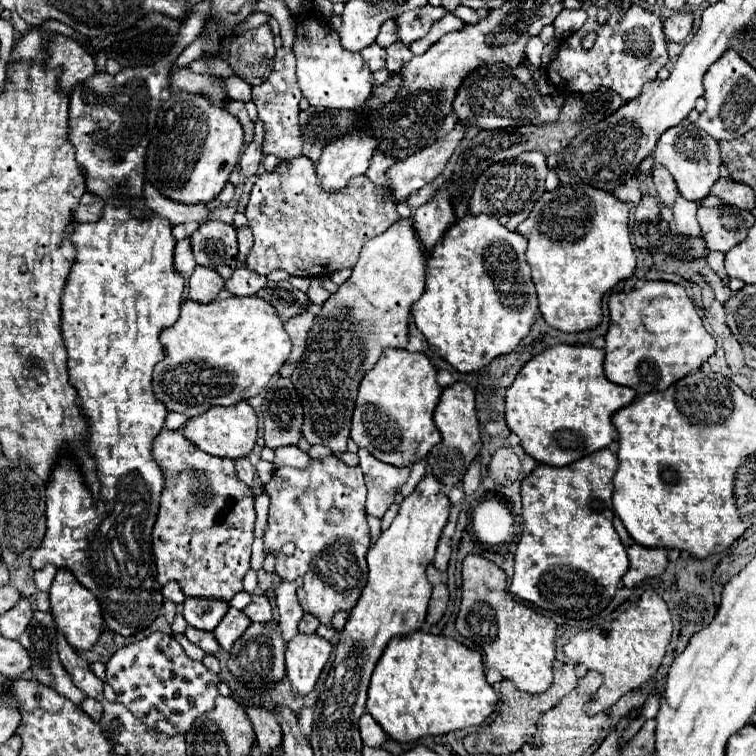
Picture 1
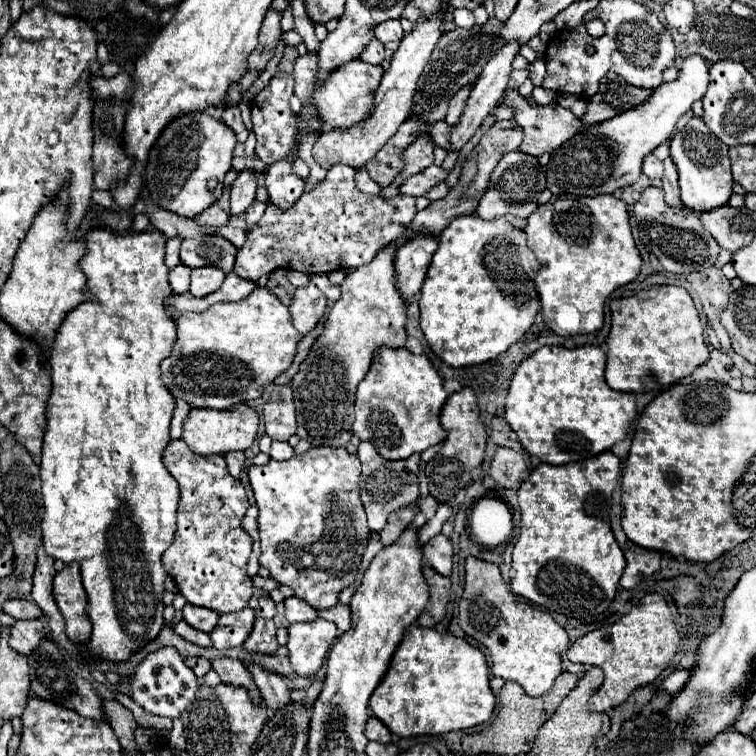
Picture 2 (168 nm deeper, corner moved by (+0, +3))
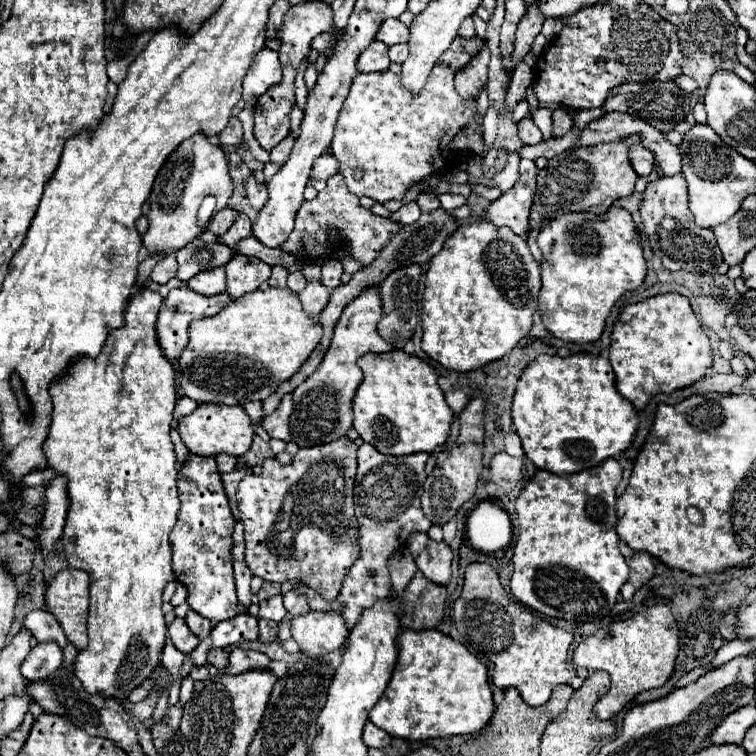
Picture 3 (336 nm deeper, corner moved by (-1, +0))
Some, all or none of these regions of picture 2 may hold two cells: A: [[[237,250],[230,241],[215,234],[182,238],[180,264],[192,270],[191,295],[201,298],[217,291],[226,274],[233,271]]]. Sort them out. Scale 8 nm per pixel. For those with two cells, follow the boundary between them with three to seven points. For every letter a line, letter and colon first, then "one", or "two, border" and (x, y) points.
A: two, border (192, 270), (198, 266), (213, 265), (217, 266), (225, 274)

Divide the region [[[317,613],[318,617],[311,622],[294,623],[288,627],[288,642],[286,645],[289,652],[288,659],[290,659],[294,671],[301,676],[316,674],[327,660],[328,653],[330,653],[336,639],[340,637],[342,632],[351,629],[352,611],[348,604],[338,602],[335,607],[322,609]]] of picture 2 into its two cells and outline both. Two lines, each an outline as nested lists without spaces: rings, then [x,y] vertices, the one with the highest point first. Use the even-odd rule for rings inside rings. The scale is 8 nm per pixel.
[[[338,602],[335,607],[322,609],[317,611],[317,613],[319,618],[335,623],[335,626],[338,627],[338,631],[341,633],[347,632],[348,629],[351,629],[352,611],[348,604]]]
[[[316,617],[311,622],[294,623],[288,627],[288,659],[301,676],[316,674],[341,632],[335,623]]]

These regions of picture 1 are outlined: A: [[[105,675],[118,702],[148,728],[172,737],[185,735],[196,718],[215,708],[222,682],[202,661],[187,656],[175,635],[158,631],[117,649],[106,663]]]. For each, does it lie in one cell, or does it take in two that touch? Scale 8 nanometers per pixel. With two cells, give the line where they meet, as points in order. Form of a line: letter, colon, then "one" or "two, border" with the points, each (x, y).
A: one

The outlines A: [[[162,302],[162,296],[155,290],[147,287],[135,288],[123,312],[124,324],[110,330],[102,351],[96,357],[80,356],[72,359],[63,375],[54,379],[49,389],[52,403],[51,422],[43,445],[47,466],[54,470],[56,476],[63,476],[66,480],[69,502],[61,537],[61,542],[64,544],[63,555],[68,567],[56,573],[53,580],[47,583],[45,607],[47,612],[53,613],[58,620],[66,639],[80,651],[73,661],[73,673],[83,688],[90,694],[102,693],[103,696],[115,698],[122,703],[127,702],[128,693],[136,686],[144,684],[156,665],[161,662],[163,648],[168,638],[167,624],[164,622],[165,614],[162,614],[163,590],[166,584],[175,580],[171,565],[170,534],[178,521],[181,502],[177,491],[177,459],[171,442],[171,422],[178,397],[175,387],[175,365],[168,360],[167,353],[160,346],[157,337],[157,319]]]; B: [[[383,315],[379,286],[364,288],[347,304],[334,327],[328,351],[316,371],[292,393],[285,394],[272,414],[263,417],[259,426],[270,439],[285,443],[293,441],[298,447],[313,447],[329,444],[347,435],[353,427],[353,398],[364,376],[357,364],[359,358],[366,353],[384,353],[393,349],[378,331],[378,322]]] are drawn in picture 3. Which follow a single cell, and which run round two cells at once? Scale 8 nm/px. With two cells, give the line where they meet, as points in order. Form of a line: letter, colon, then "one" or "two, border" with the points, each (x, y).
A: two, border (68, 567), (81, 568), (89, 576), (88, 610), (86, 615), (87, 644), (80, 651)
B: two, border (291, 393), (292, 411), (289, 418), (289, 430), (293, 440)

